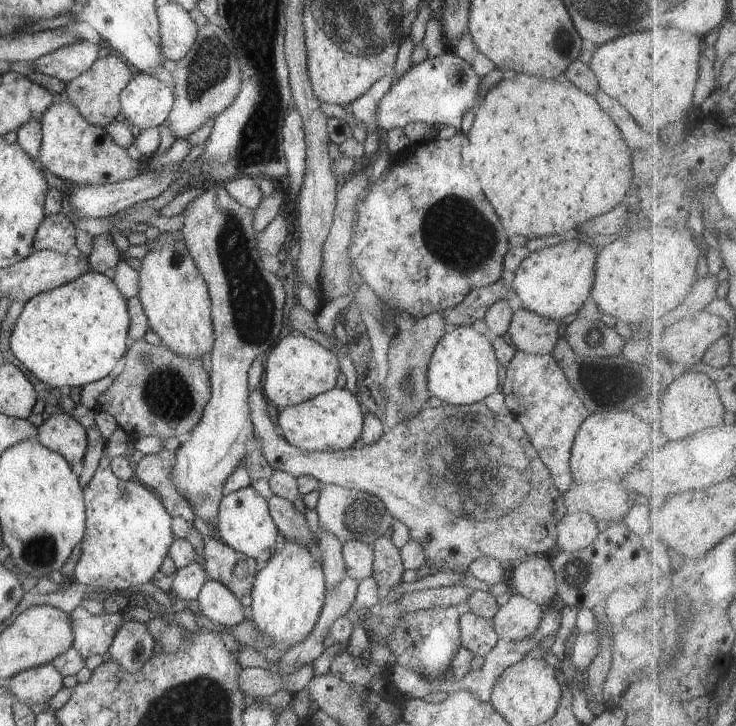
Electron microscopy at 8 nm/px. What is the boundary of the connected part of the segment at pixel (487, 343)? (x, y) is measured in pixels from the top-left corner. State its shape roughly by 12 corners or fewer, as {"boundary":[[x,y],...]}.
{"boundary":[[447,329],[427,387],[443,404],[496,393],[500,366],[488,334]]}

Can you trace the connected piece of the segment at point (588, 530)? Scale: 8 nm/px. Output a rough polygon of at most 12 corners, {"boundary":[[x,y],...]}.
{"boundary":[[566,514],[557,524],[558,548],[567,553],[590,546],[596,518]]}

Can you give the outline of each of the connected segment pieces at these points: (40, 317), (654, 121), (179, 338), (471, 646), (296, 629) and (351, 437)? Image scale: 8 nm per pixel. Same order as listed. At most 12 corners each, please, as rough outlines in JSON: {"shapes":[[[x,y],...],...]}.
{"shapes":[[[88,271],[26,301],[14,356],[64,391],[129,349],[127,300]],[[652,27],[597,46],[599,88],[645,131],[694,110],[700,35]],[[180,233],[147,242],[149,328],[181,357],[215,341],[207,284]],[[459,618],[461,646],[485,656],[499,636],[492,620]],[[286,539],[256,573],[252,621],[283,650],[327,595],[313,549]],[[336,386],[284,407],[288,444],[334,452],[360,438],[364,407]]]}

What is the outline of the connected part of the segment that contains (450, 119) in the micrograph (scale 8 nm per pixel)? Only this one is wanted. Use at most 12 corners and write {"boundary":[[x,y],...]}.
{"boundary":[[444,51],[380,99],[377,126],[454,126],[482,77]]}

